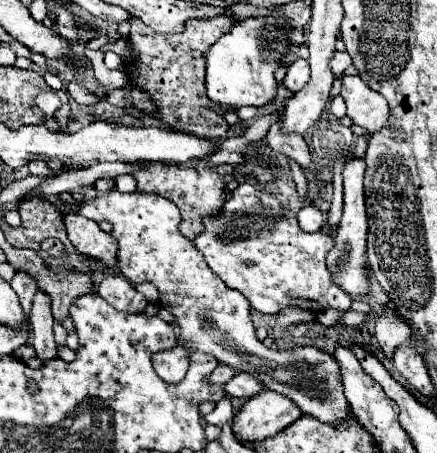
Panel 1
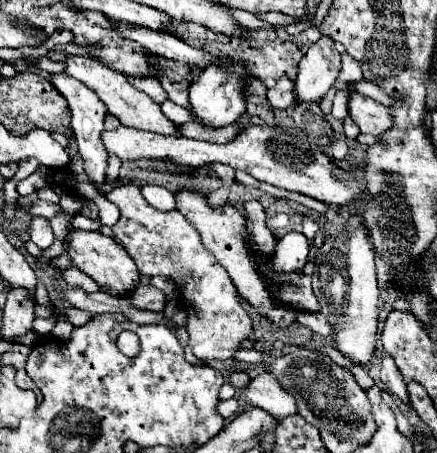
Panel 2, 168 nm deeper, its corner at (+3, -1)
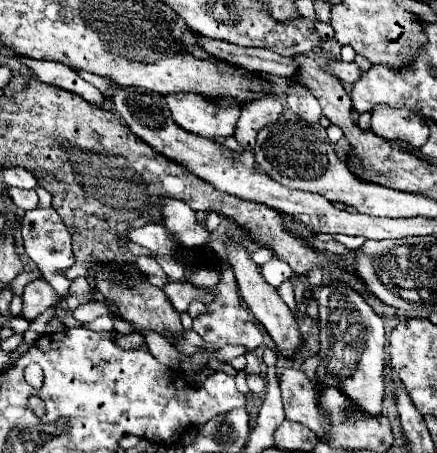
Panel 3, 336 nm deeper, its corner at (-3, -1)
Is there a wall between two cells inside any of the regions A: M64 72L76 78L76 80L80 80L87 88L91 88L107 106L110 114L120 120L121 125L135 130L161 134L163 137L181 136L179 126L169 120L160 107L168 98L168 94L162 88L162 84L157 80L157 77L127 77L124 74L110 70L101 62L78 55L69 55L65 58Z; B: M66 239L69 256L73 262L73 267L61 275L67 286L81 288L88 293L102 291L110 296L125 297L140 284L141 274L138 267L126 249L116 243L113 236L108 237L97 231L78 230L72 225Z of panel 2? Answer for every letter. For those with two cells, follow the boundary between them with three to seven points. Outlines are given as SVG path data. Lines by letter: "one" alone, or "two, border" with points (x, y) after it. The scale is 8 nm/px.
A: two, border (128, 77), (127, 79), (133, 85), (160, 104)
B: two, border (73, 267), (83, 271), (101, 290)

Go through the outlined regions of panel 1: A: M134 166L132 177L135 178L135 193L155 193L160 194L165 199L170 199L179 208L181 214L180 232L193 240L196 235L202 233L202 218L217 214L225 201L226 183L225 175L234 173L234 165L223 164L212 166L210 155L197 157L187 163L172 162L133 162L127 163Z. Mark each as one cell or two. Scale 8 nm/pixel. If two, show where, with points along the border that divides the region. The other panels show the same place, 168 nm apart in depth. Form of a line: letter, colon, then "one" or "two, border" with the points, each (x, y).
A: one

